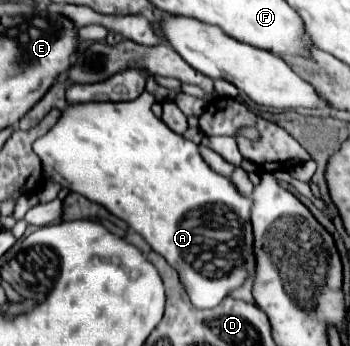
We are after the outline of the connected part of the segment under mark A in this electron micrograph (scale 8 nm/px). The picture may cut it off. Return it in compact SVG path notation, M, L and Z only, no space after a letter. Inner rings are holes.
M145 92L131 102L91 102L67 106L59 122L33 144L33 150L43 162L47 180L55 180L61 186L99 202L113 216L125 220L157 254L177 268L181 284L195 308L215 308L253 274L253 202L237 190L231 178L225 178L207 166L197 144L175 134L169 126L155 118L151 112L153 102L155 96Z

